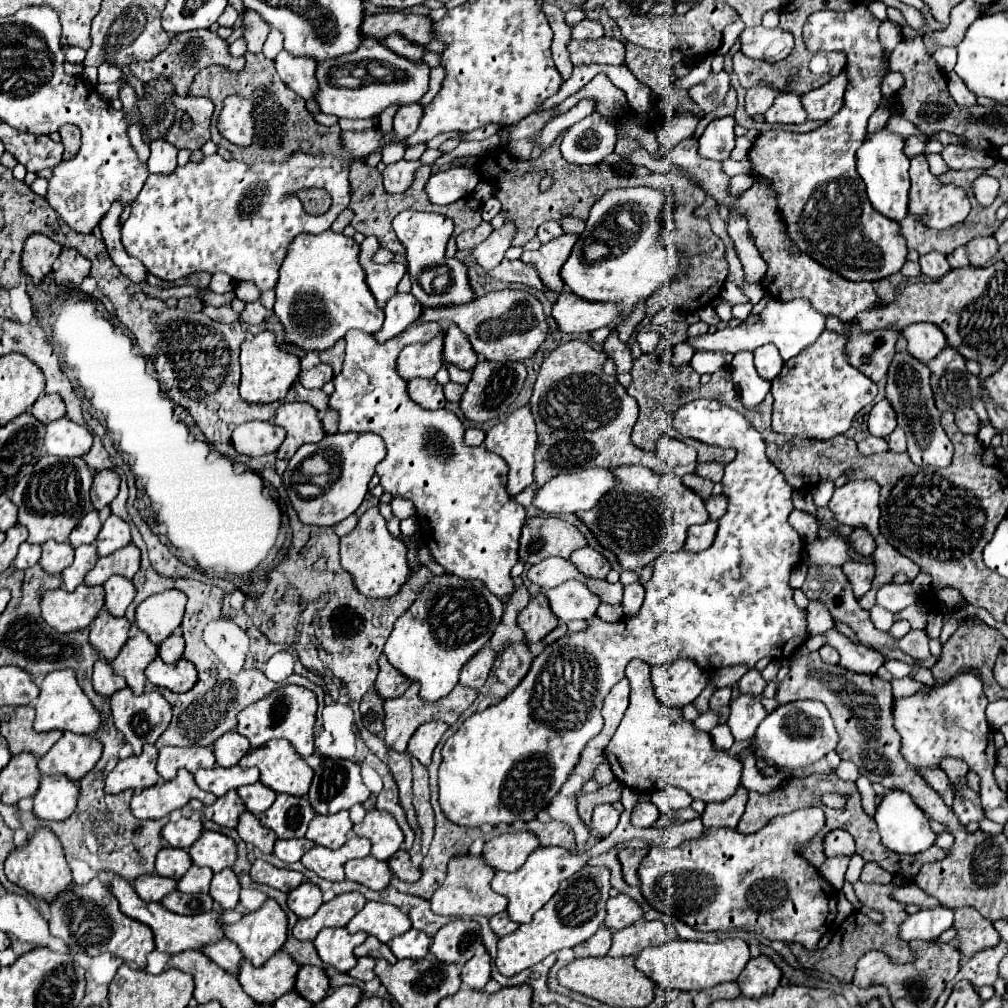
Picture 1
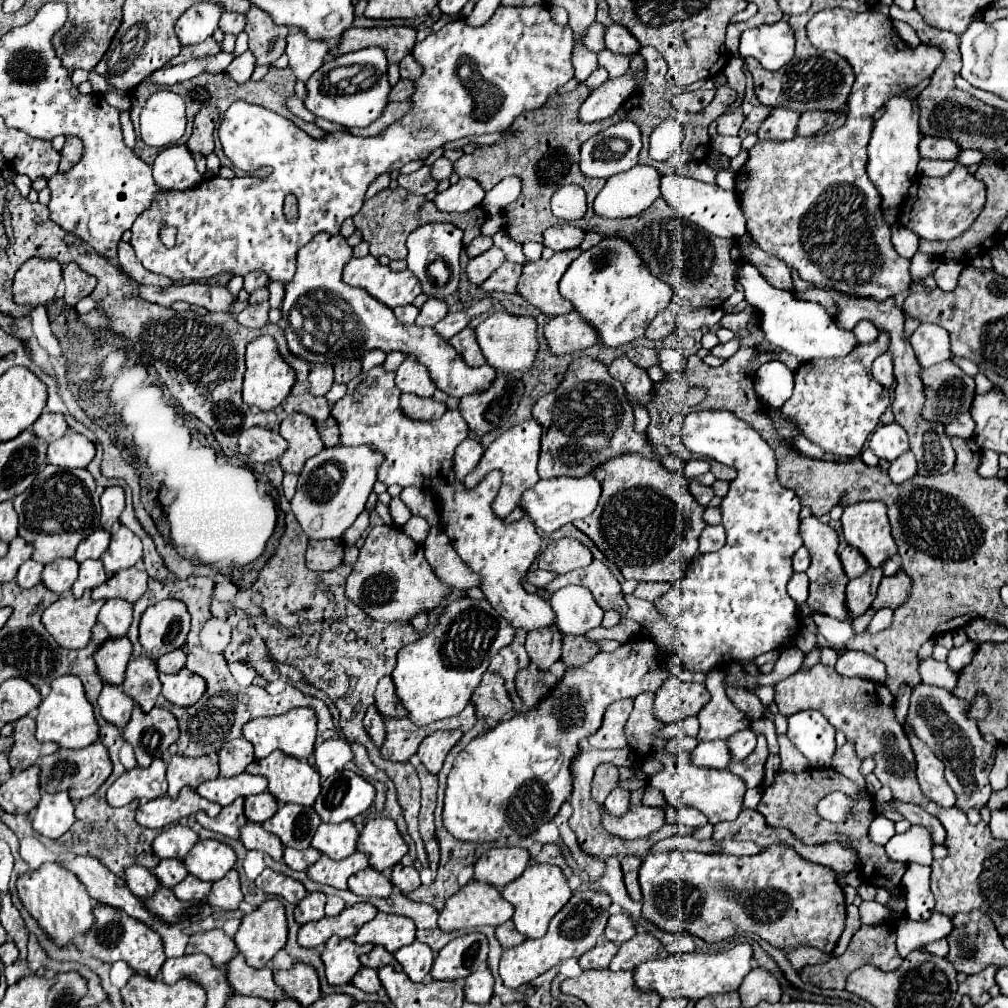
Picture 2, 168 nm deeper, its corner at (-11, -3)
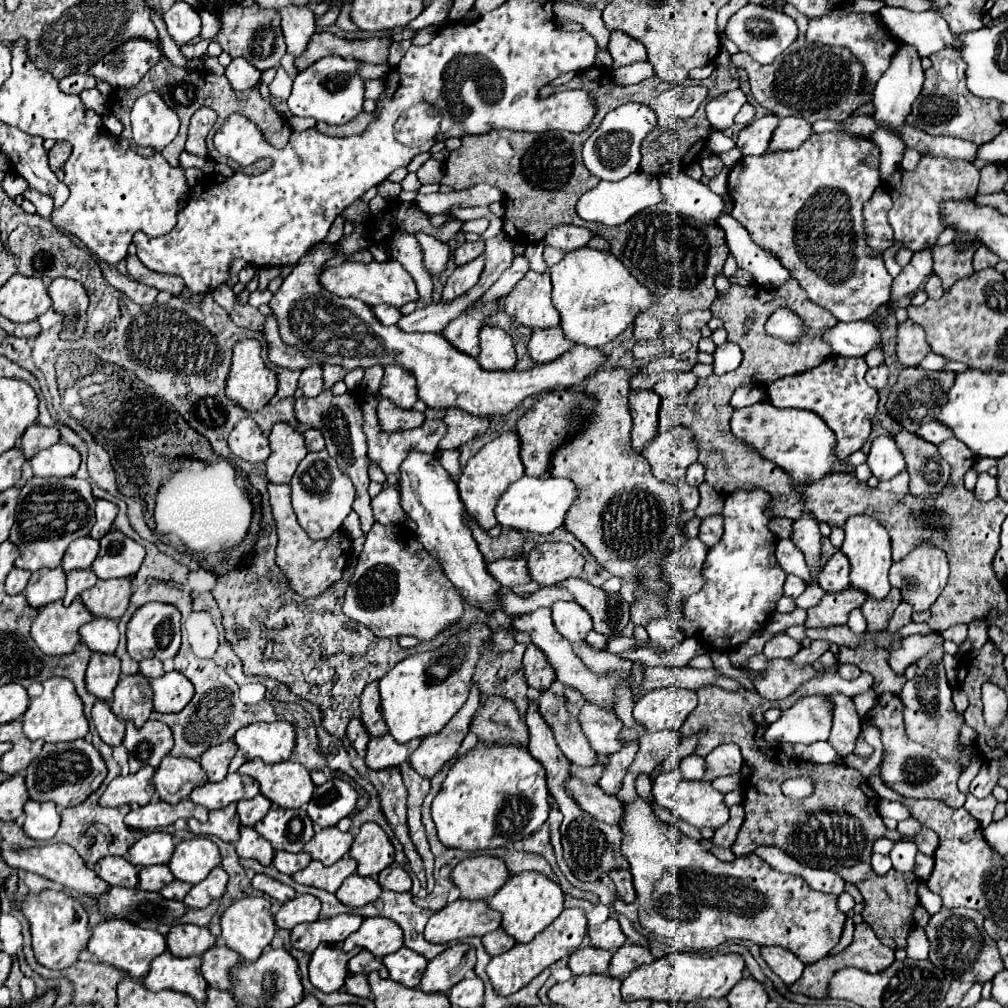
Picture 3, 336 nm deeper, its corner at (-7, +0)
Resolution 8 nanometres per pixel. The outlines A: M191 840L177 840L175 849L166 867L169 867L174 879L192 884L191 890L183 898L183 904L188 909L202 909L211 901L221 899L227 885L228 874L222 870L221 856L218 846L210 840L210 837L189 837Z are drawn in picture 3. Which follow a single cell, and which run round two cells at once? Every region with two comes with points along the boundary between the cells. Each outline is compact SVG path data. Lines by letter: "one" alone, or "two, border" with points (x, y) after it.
A: two, border (219, 865), (213, 867), (202, 879), (192, 885)

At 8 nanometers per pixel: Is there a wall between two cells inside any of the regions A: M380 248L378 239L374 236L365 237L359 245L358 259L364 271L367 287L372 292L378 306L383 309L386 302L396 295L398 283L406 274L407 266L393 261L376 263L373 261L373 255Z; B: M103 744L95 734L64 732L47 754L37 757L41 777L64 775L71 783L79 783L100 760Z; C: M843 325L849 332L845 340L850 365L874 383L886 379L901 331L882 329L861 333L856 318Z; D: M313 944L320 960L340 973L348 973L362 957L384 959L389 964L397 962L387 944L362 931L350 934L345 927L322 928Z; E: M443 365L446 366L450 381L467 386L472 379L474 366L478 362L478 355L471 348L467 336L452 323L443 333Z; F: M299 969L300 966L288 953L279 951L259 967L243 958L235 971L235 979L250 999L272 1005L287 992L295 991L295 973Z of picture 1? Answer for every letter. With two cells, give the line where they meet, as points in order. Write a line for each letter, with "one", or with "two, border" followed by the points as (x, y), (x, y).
A: one
B: one
C: one
D: two, border (369, 937), (352, 951), (357, 958)
E: two, border (443, 361), (445, 360), (462, 369), (470, 370)
F: one

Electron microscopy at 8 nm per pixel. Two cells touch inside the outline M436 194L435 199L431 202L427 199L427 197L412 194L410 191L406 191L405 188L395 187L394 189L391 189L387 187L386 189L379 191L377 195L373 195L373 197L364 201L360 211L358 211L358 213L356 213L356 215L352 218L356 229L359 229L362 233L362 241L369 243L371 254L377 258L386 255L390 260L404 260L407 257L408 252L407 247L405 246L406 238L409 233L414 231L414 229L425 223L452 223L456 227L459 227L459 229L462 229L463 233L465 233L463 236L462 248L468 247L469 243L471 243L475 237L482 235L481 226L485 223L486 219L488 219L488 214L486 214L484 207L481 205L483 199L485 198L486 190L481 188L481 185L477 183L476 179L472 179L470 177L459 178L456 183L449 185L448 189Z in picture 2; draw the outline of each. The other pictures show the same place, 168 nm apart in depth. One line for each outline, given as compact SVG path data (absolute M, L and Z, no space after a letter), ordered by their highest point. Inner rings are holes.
M465 177L436 194L432 202L438 211L465 213L482 204L486 190L481 188L476 179Z
M387 187L364 201L360 211L352 218L356 229L362 233L362 241L369 243L373 256L379 258L386 255L390 260L404 260L408 252L405 246L406 238L418 226L434 222L452 223L465 233L462 248L466 248L475 237L482 235L481 226L488 219L488 214L482 205L475 206L465 213L438 211L433 202L423 195L412 194L402 187L395 187L394 189Z

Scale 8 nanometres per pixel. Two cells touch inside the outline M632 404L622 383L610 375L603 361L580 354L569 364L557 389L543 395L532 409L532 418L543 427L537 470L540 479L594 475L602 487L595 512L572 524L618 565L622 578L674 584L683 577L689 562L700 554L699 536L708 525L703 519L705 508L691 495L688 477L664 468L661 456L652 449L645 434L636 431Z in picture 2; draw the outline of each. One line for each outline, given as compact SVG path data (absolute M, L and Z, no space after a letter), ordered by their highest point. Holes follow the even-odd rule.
M582 354L576 357L557 389L543 395L532 409L532 418L543 427L537 467L539 478L585 477L609 459L629 453L661 465L661 456L652 449L648 438L636 431L632 404L622 383L610 375L603 361Z
M636 453L618 455L603 466L596 467L592 475L601 483L602 492L594 513L576 519L572 524L590 537L621 570L622 578L640 581L667 581L674 584L683 577L689 562L700 554L699 536L708 523L703 519L705 508L691 495L690 482L683 472L669 471L664 466Z

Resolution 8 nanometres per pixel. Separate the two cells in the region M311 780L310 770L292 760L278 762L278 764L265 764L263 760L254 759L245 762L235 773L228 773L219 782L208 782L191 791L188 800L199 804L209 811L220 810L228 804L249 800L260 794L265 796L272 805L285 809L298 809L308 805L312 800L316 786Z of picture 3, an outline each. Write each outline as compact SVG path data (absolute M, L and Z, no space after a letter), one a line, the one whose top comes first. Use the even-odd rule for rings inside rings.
M254 759L242 764L238 771L257 780L261 795L280 808L298 809L308 805L316 788L310 770L292 760L265 764Z
M239 771L228 773L219 782L208 782L191 791L188 800L209 811L220 810L228 804L249 800L260 794L257 780Z

